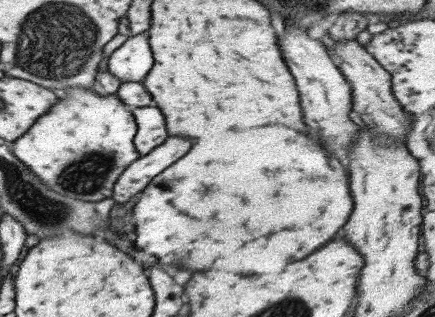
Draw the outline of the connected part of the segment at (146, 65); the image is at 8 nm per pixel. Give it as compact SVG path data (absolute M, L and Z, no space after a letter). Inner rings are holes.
M147 33L131 36L123 45L119 46L108 60L108 70L122 83L142 83L154 63Z

